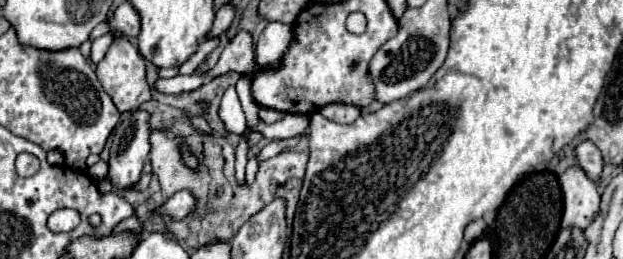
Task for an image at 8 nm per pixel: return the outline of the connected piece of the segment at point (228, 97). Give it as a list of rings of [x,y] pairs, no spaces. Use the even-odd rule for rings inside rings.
[[[229,89],[225,91],[221,107],[219,107],[219,117],[223,119],[229,133],[241,135],[245,131],[245,115],[235,91],[229,91]]]

